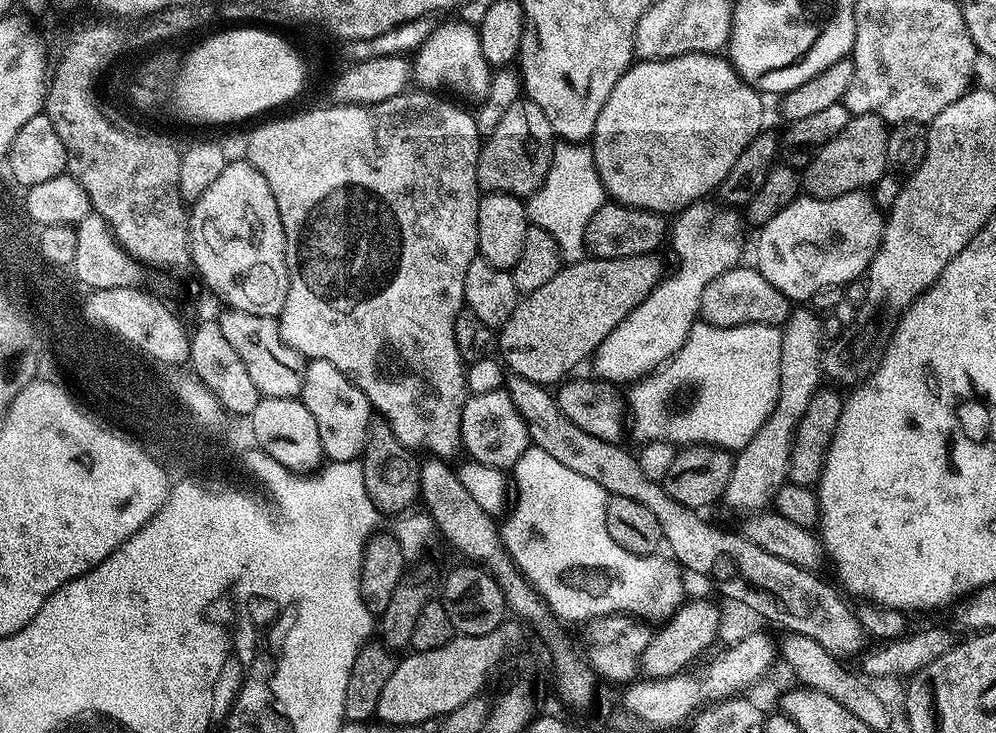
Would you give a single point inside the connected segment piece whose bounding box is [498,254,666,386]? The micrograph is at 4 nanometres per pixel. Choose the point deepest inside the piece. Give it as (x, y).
(553, 329)

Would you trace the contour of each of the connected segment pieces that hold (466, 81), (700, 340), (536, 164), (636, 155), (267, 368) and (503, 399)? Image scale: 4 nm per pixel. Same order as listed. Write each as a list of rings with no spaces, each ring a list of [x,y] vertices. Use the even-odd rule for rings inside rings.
[[[444,24],[441,28],[433,27],[425,42],[414,52],[411,75],[421,89],[434,93],[451,94],[464,100],[483,102],[488,98],[493,69],[482,52],[480,33],[468,24]]]
[[[703,322],[693,324],[690,334],[676,355],[659,370],[633,383],[630,392],[630,408],[644,416],[648,407],[656,408],[664,404],[675,392],[683,388],[696,388],[696,401],[681,414],[680,420],[672,416],[668,420],[667,437],[677,445],[715,444],[729,450],[739,450],[747,446],[758,430],[776,409],[778,386],[780,385],[780,351],[782,350],[781,329],[770,325],[746,324],[733,328],[719,328]]]
[[[521,98],[502,114],[502,122],[487,133],[480,145],[480,157],[476,163],[476,177],[485,193],[511,192],[513,196],[527,198],[536,192],[552,164],[554,133],[546,114],[538,110],[533,100]]]
[[[687,52],[684,56],[675,56],[669,60],[640,60],[633,63],[632,67],[622,74],[622,78],[618,78],[614,90],[610,90],[610,98],[606,98],[606,106],[602,106],[602,114],[598,114],[598,122],[590,137],[592,157],[600,180],[604,183],[605,193],[615,203],[661,214],[676,214],[681,208],[688,208],[691,204],[703,201],[707,192],[715,193],[719,189],[720,183],[730,174],[730,166],[738,162],[738,154],[742,154],[742,150],[746,150],[746,146],[750,146],[752,139],[765,127],[764,104],[760,100],[763,100],[761,93],[751,88],[731,63],[720,54]]]
[[[225,307],[224,313],[218,316],[218,322],[222,326],[222,334],[238,350],[238,358],[258,386],[261,397],[297,399],[302,390],[304,381],[305,357],[298,350],[286,346],[286,342],[280,337],[280,322],[275,316],[259,316],[250,314],[246,310]]]
[[[507,390],[469,395],[462,410],[460,441],[463,451],[469,452],[468,456],[473,461],[501,470],[515,469],[530,446],[528,426]]]

